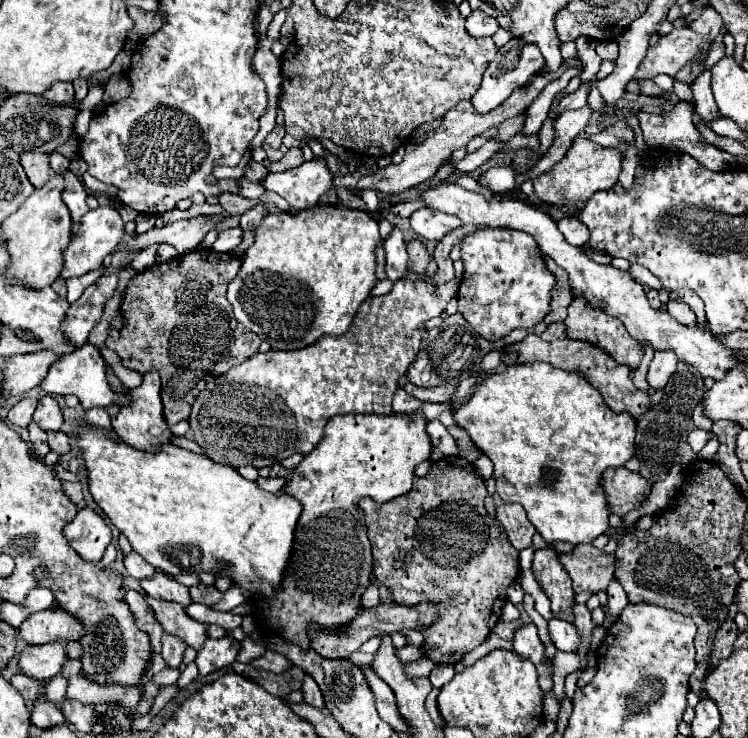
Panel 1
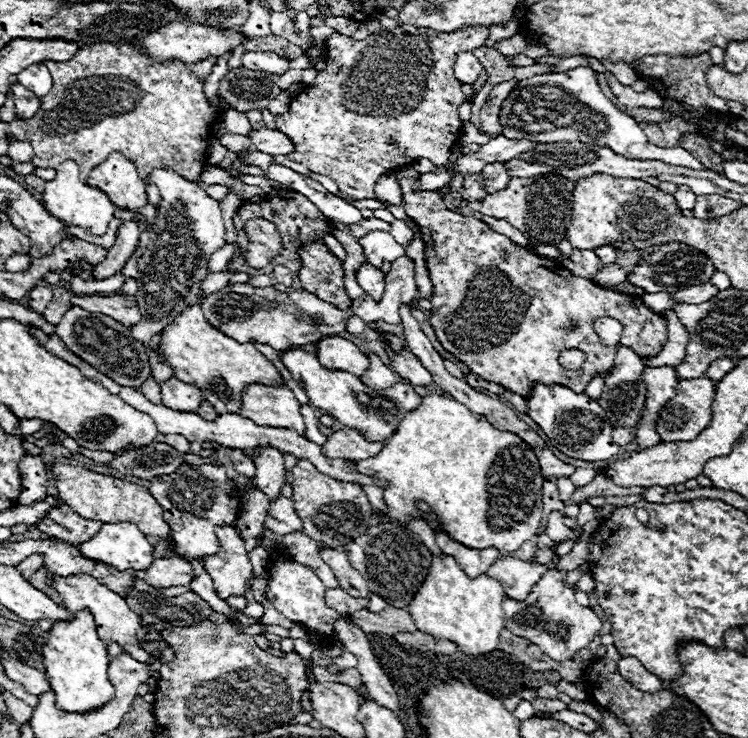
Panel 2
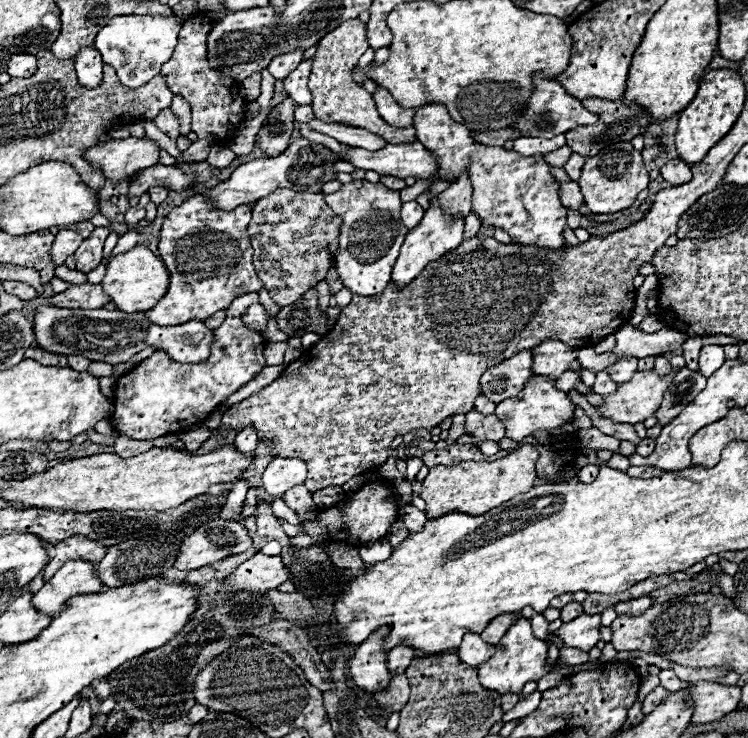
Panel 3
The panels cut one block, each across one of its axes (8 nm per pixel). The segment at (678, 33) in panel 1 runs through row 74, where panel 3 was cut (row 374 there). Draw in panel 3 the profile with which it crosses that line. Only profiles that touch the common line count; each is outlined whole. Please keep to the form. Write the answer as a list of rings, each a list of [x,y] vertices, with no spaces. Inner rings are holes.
[[[674,370],[666,378],[660,378],[656,372],[636,372],[630,382],[618,384],[618,390],[614,394],[602,396],[604,404],[596,406],[598,414],[602,418],[610,418],[614,424],[638,424],[638,422],[644,422],[648,416],[652,416],[656,412],[656,406],[660,406],[664,390],[668,388],[668,382],[672,382],[672,374],[674,374]]]

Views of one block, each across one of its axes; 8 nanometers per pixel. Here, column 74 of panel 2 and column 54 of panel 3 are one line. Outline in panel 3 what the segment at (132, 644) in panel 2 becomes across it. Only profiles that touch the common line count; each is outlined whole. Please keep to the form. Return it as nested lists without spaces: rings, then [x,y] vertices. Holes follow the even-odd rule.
[[[74,560],[66,562],[52,580],[32,596],[32,604],[36,610],[52,616],[64,608],[68,598],[78,594],[96,594],[102,590],[104,584],[94,576],[94,566],[84,560]]]

